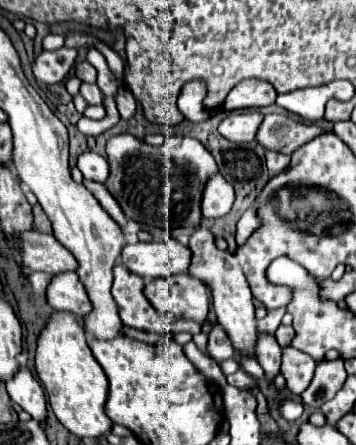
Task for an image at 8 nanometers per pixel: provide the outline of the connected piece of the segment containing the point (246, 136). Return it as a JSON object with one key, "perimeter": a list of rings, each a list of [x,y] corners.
{"perimeter":[[[234,113],[222,119],[218,131],[222,137],[226,137],[232,143],[248,143],[256,137],[256,131],[262,123],[262,115],[252,113]]]}

